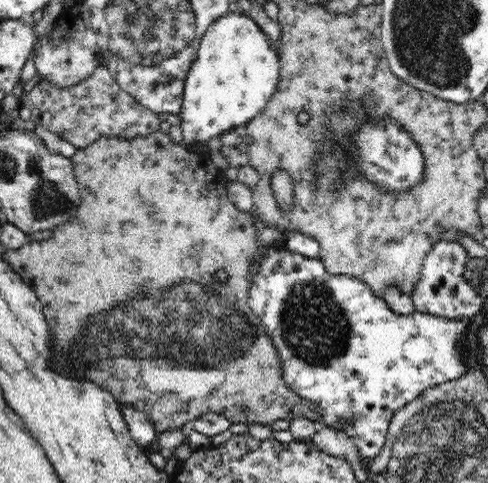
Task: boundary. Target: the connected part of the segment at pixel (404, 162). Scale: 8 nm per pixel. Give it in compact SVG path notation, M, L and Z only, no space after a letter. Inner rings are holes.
M364 120L356 136L356 164L360 174L370 178L370 184L399 193L411 191L424 176L424 155L412 140L409 132L391 120Z

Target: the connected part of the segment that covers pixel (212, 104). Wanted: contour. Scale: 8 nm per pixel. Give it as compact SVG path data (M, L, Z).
M231 13L217 18L202 35L197 60L192 64L185 85L183 86L183 103L179 112L183 140L189 146L216 138L224 132L230 132L238 126L245 126L268 104L276 92L279 80L279 58L270 43L267 34L248 14Z

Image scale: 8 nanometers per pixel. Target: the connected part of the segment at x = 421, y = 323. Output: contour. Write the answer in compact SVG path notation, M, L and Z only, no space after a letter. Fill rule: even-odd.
M280 242L270 244L265 250L258 272L252 278L253 282L249 286L249 308L259 318L261 326L265 332L272 338L278 358L282 361L282 380L294 391L300 398L306 398L318 413L321 426L332 427L333 429L342 429L354 441L358 452L367 460L372 460L378 456L382 450L386 436L388 434L389 422L395 416L397 411L413 402L418 396L431 387L438 386L443 382L461 377L466 370L464 366L464 344L466 344L466 334L468 334L468 324L466 322L456 322L456 319L442 318L440 315L423 314L415 311L413 314L400 315L395 314L387 305L383 298L374 295L374 292L358 278L348 275L332 275L328 273L324 264L317 258L308 258L302 254L294 254L293 251L281 246Z

